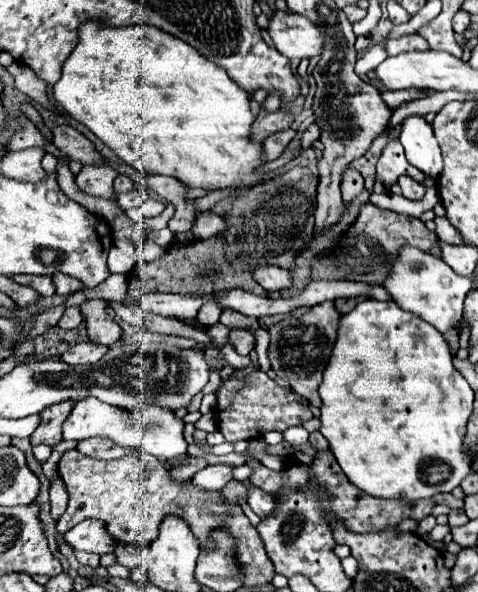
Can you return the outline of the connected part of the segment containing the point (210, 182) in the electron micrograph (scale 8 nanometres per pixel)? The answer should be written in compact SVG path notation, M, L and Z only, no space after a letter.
M90 19L84 21L78 27L78 43L72 49L70 57L62 63L62 77L54 83L52 87L52 95L56 99L56 103L60 107L64 107L78 123L86 125L104 145L108 145L120 159L124 159L126 163L134 165L138 171L142 173L158 173L158 175L172 175L176 179L182 179L184 185L188 187L202 187L202 189L228 189L228 187L250 187L256 185L260 177L254 177L252 171L256 167L260 167L262 161L262 145L252 143L248 139L250 135L250 125L254 121L254 115L250 111L250 95L242 89L238 89L238 85L234 85L230 81L230 77L226 77L226 71L218 65L214 65L212 61L206 61L206 57L202 57L194 47L186 45L184 41L178 41L176 37L172 37L170 33L158 29L158 27L150 27L150 25L128 25L128 27L108 27L102 25L102 21L98 19Z

